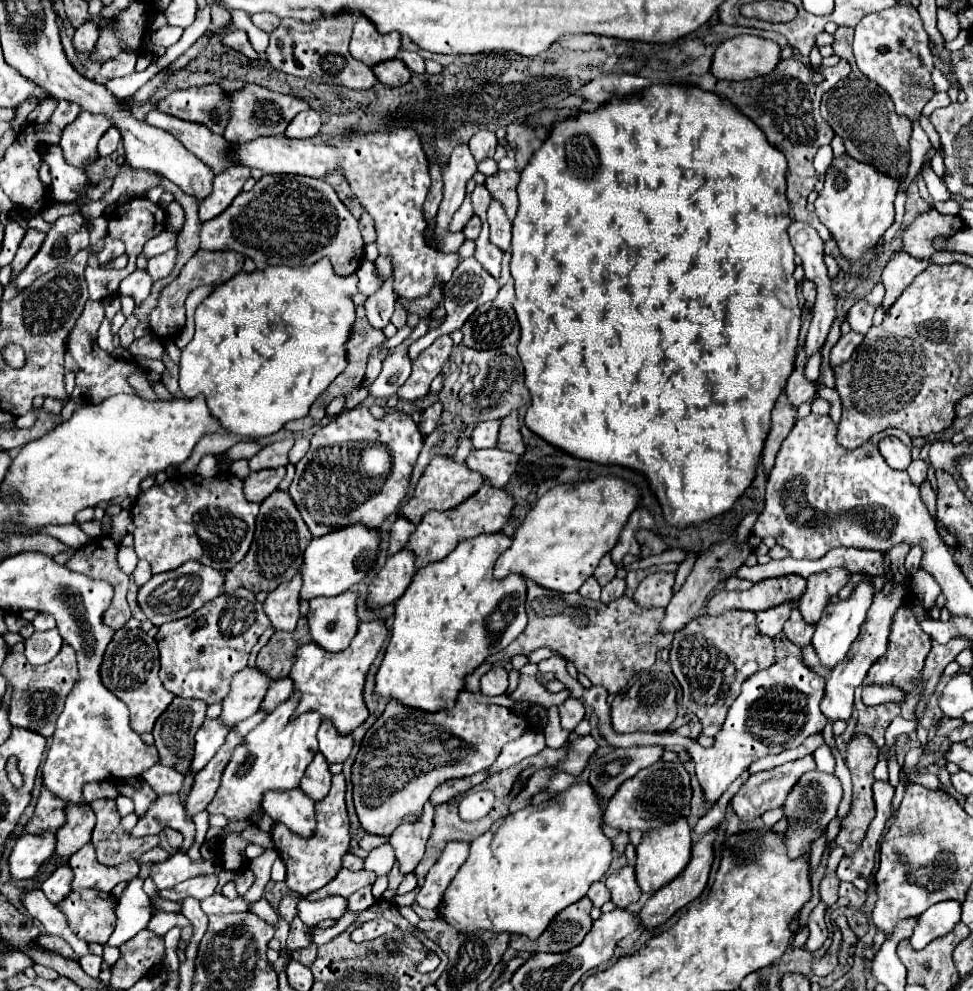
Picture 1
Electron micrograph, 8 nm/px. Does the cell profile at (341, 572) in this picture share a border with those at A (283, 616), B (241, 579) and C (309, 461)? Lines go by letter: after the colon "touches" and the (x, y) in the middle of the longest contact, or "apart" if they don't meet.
A: touches (299, 588)
B: touches (302, 555)
C: touches (355, 525)

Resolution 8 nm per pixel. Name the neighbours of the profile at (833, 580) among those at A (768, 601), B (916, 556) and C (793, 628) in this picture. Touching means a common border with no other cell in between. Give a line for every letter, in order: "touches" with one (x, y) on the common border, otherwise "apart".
A: touches (803, 592)
B: apart
C: touches (802, 617)

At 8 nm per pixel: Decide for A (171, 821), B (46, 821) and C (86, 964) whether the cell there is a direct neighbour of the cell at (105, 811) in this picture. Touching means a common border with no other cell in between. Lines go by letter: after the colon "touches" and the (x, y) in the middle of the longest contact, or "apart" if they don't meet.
A: touches (142, 836)
B: apart
C: apart

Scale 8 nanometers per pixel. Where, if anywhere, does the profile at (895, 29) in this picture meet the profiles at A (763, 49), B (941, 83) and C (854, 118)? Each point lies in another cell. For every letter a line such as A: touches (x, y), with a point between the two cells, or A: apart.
A: apart
B: touches (932, 81)
C: touches (875, 82)

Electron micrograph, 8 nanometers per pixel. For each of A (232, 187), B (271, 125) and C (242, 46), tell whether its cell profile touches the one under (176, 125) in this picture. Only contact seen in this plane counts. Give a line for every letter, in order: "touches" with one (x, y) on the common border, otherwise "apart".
A: touches (226, 168)
B: touches (227, 140)
C: apart

